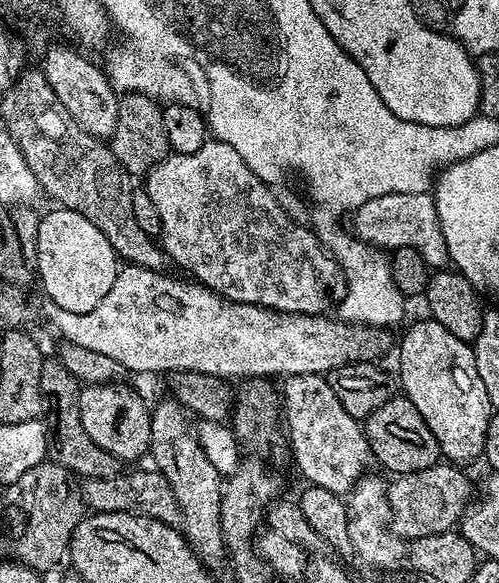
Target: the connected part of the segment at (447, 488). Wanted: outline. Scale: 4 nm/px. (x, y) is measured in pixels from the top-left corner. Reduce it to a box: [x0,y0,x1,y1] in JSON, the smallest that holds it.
[387,463,471,539]

